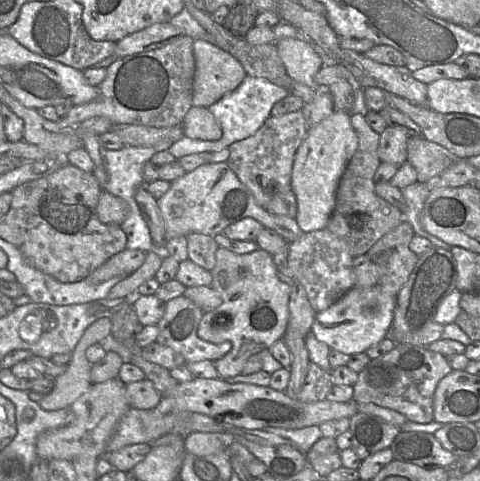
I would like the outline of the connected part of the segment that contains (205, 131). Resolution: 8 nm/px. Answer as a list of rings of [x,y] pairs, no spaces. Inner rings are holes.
[[[191,106],[182,124],[184,135],[191,139],[216,141],[222,137],[221,126],[207,107]]]

